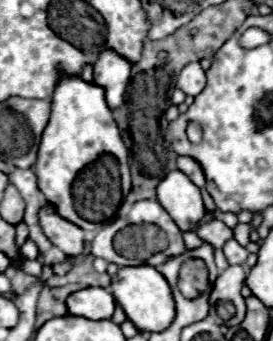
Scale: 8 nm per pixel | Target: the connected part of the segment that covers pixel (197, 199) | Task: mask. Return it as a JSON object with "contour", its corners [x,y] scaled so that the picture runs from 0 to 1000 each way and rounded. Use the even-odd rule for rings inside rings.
{"contour":[[[659,496],[623,501],[571,548],[579,595],[623,625],[659,677],[696,677],[747,636],[733,554]]]}

